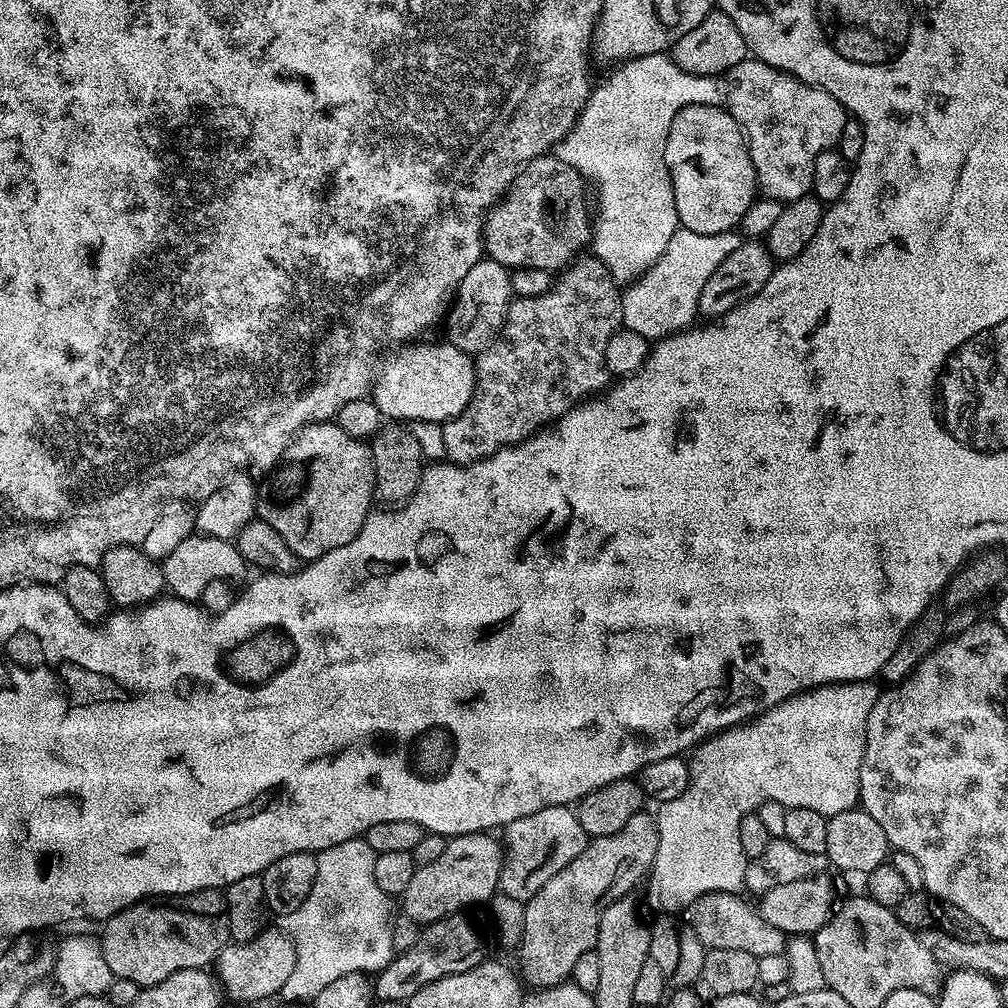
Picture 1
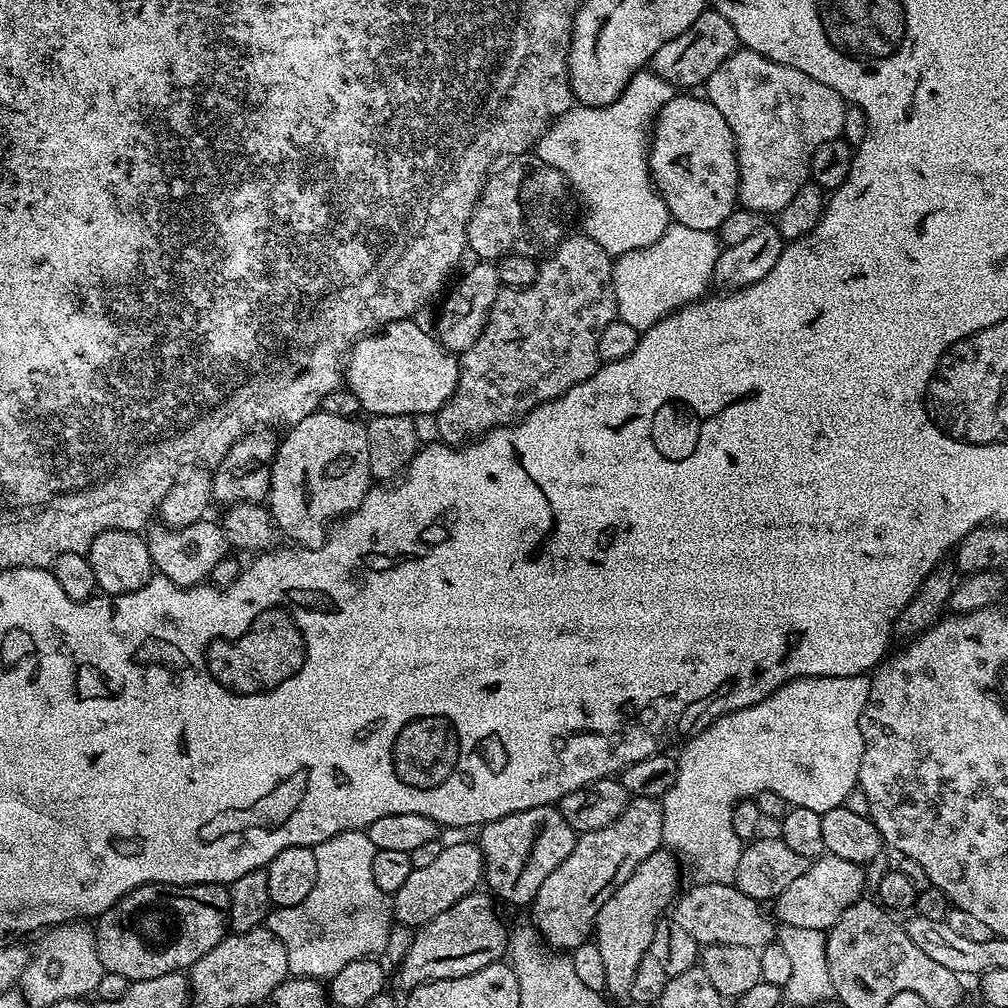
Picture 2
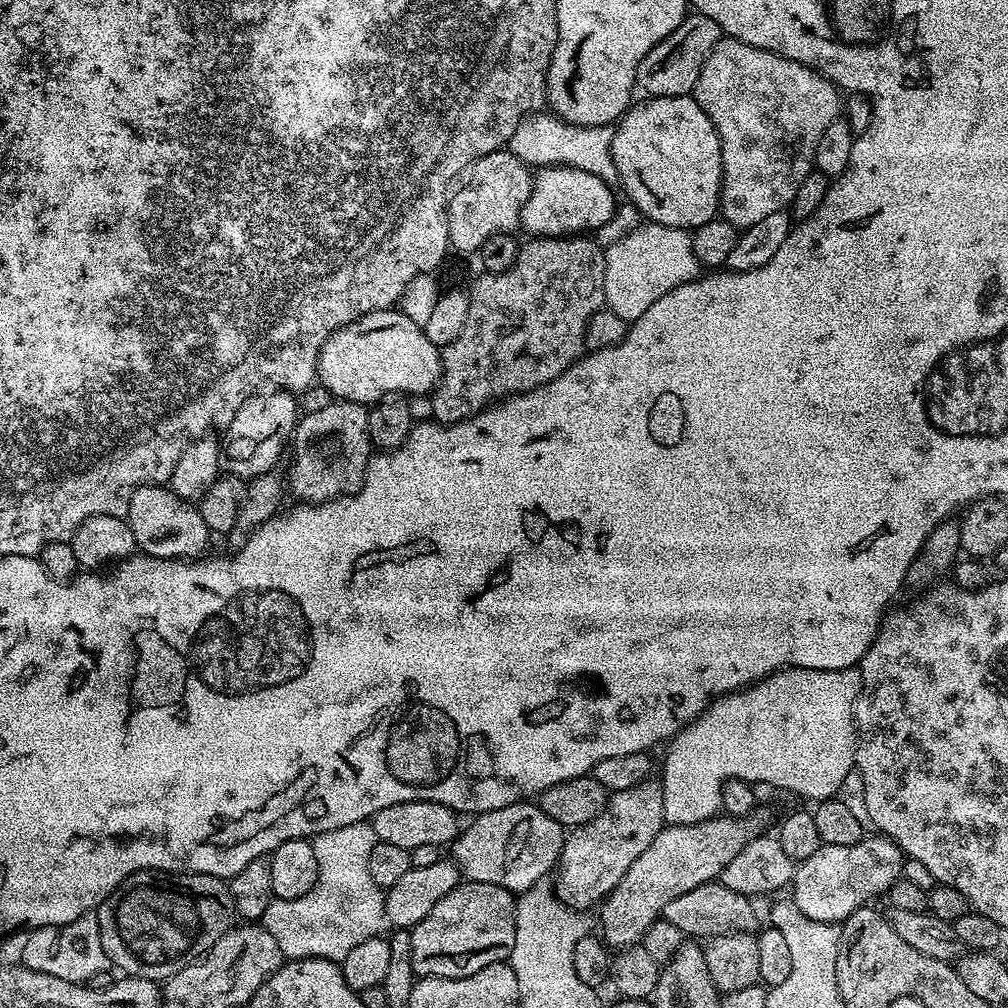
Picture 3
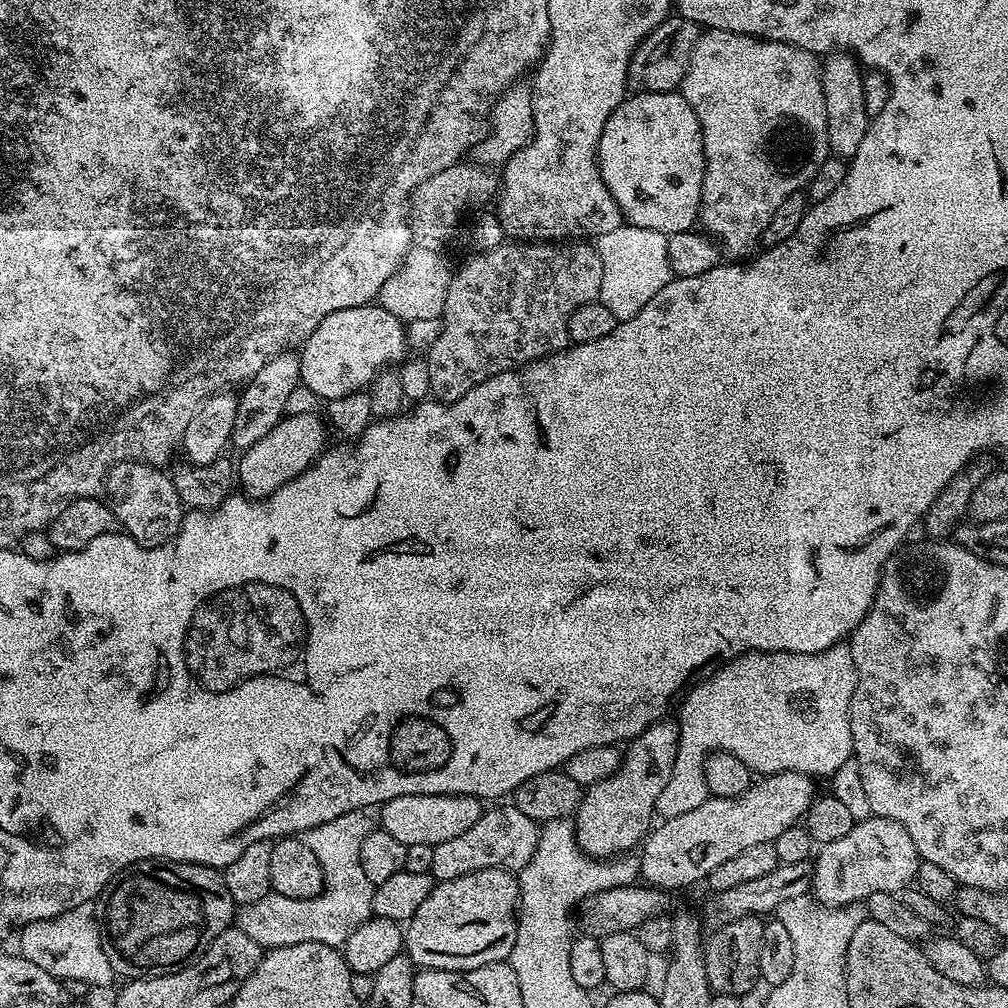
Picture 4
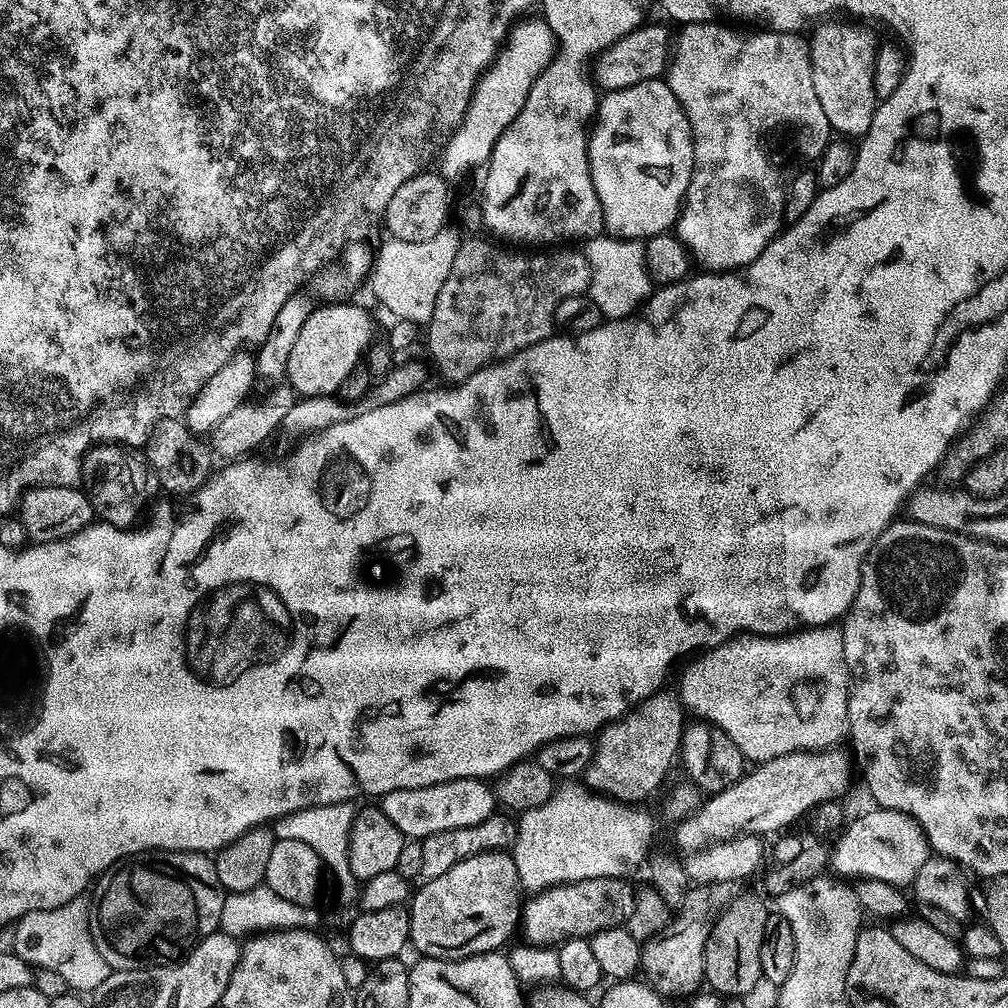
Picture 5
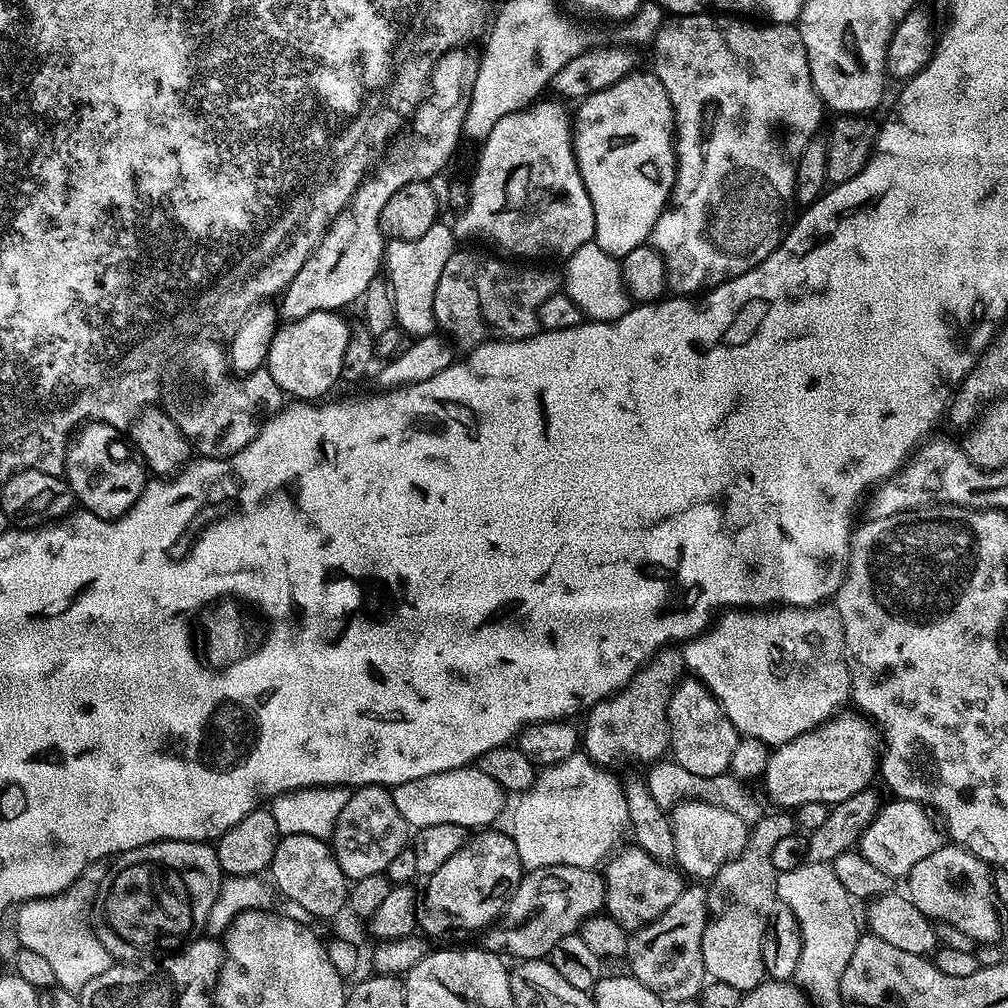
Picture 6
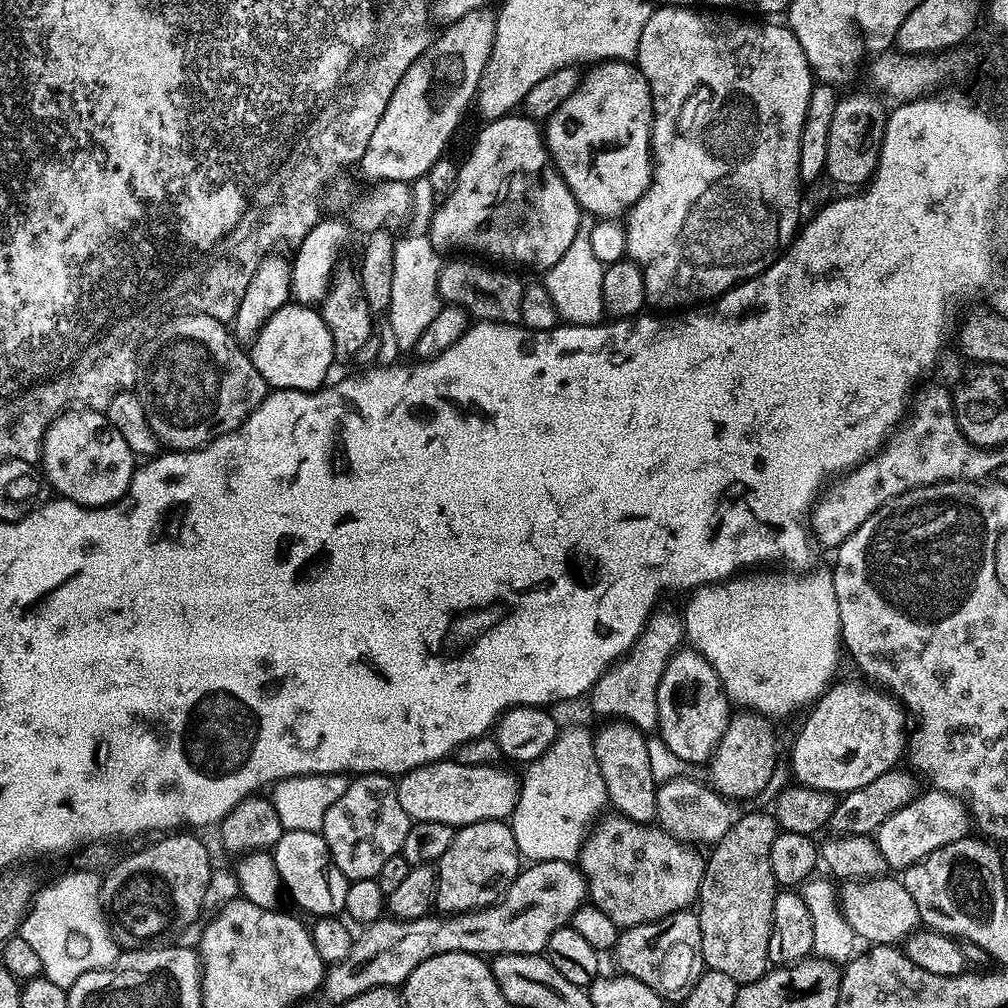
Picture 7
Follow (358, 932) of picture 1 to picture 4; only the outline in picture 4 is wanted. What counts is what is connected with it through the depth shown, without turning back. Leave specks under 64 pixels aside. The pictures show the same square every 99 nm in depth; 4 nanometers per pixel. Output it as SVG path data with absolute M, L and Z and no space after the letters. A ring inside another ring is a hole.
M364 810L343 812L322 826L314 826L302 834L306 846L322 866L324 889L309 900L286 898L277 892L267 892L253 904L243 905L238 912L238 926L242 934L254 938L261 949L294 946L300 942L322 942L340 948L362 926L372 919L372 890L370 878L362 871L362 842L374 830L374 820Z

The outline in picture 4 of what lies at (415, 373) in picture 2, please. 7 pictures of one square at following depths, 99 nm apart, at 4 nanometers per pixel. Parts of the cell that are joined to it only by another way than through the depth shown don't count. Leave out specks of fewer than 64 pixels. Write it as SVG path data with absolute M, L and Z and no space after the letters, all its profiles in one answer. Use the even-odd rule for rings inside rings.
M373 302L353 308L341 306L326 314L322 322L318 322L316 329L308 335L308 339L299 349L300 382L310 386L310 390L314 390L314 394L321 401L337 400L346 394L367 389L381 370L396 366L396 363L403 358L404 352L408 351L406 324L382 308L379 303Z

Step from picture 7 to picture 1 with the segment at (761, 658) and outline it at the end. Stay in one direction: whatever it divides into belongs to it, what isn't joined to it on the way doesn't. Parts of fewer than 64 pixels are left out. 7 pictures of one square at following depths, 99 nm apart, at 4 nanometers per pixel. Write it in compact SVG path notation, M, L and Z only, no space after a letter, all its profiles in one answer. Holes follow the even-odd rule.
M848 680L844 684L823 684L820 688L809 688L806 692L799 692L784 700L778 706L766 710L761 716L749 720L747 724L737 724L735 728L726 728L723 732L709 736L708 739L696 745L690 756L690 786L686 794L678 794L678 798L670 798L670 802L660 804L655 809L656 825L658 826L658 850L654 854L654 862L646 877L648 884L648 904L656 914L680 914L704 894L711 892L735 892L745 891L744 875L748 859L742 854L742 842L738 842L738 826L746 814L755 812L762 806L762 802L778 802L784 808L797 808L803 806L806 810L818 810L823 816L833 816L843 812L853 811L860 799L860 771L862 770L862 758L866 750L866 722L870 718L870 710L874 710L874 702L878 695L872 680Z

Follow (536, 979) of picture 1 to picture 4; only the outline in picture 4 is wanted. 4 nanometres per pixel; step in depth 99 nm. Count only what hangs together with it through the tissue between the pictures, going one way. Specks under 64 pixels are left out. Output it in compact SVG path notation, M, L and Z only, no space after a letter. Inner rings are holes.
M675 719L655 720L642 734L627 741L620 757L620 769L585 791L574 813L576 841L585 854L593 860L615 858L631 853L647 837L654 824L658 794L666 790L670 770L674 770L674 758L678 758L679 737L680 726Z

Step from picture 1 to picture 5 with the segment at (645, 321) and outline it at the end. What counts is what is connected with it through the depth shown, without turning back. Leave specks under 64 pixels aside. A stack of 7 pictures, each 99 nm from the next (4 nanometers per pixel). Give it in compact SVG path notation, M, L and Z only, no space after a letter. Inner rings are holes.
M601 234L587 241L582 248L590 268L587 295L598 306L601 317L621 320L633 315L648 299L654 285L644 265L644 246L638 240L621 240Z

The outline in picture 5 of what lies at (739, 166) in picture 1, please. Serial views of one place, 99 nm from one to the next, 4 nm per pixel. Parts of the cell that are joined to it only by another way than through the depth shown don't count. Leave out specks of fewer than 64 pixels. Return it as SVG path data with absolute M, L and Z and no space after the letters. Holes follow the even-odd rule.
M657 78L655 80L647 80L646 82L638 82L634 86L626 86L622 90L604 92L599 97L594 123L591 125L588 134L588 161L590 162L590 174L594 182L594 190L598 194L600 205L602 206L604 226L611 235L621 240L638 240L643 242L650 236L665 235L675 225L676 218L679 216L684 202L684 196L688 193L690 178L694 170L694 142L692 141L692 131L690 130L688 115L682 110L678 98L674 98L674 90L670 90L667 79Z

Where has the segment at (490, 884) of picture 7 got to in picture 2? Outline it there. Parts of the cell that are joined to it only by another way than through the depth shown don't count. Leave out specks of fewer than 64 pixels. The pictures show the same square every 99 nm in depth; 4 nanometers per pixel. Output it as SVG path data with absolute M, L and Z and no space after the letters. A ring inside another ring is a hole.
M477 890L454 902L450 910L442 910L438 918L415 929L406 958L395 969L397 986L411 990L431 980L462 978L474 974L474 970L482 970L482 966L503 961L508 952L510 928L496 913L495 903L487 891Z

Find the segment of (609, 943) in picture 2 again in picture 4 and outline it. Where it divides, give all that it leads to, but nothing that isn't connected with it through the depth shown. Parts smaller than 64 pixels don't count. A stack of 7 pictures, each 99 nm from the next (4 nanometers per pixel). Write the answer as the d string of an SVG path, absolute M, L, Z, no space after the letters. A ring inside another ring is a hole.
M779 772L757 779L741 796L729 800L709 796L706 802L702 802L702 806L694 806L694 810L689 810L687 814L678 814L678 818L657 823L649 831L638 852L643 883L661 890L688 888L695 880L707 881L709 874L718 870L718 866L738 858L738 854L750 850L750 846L773 843L778 834L782 834L782 830L793 827L807 812L818 792L812 784L815 784L813 777L801 772Z

